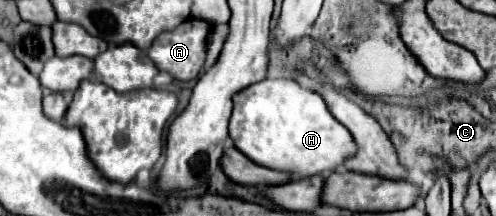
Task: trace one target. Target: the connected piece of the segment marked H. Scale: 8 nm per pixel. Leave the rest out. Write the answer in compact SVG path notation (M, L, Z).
M264 79L236 93L230 137L236 149L254 163L290 171L294 179L334 171L354 151L354 139L328 111L322 95L292 79Z

